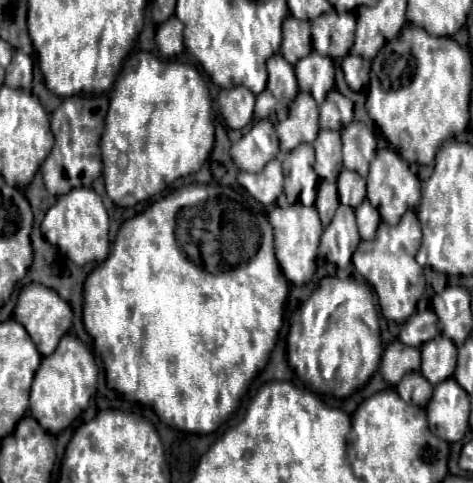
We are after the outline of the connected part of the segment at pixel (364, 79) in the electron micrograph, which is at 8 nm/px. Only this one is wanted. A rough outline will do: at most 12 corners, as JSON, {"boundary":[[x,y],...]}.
{"boundary":[[358,55],[342,59],[342,71],[352,91],[368,85],[370,61]]}

